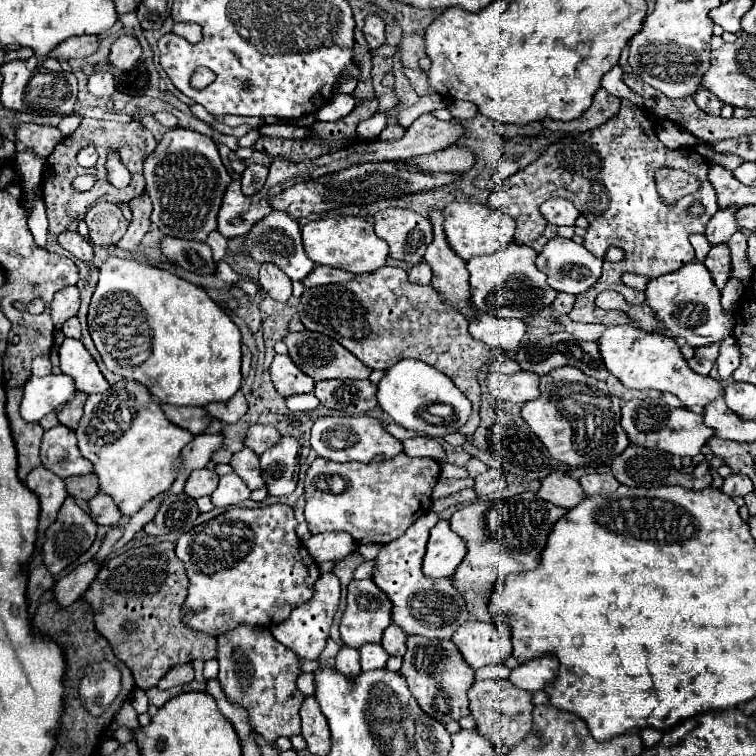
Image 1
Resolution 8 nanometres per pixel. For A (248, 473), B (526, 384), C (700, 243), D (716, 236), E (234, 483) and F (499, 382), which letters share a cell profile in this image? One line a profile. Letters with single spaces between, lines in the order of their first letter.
A
B F
C
D
E

